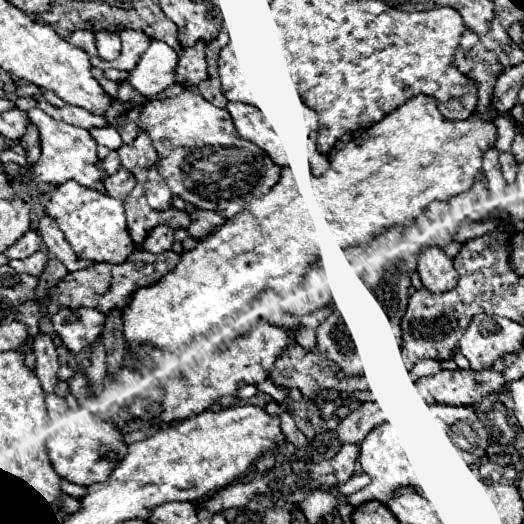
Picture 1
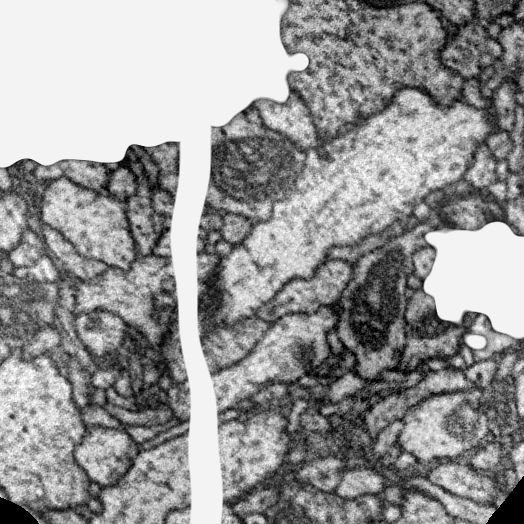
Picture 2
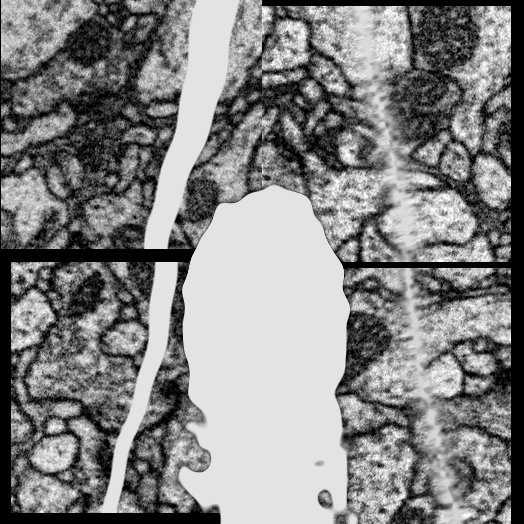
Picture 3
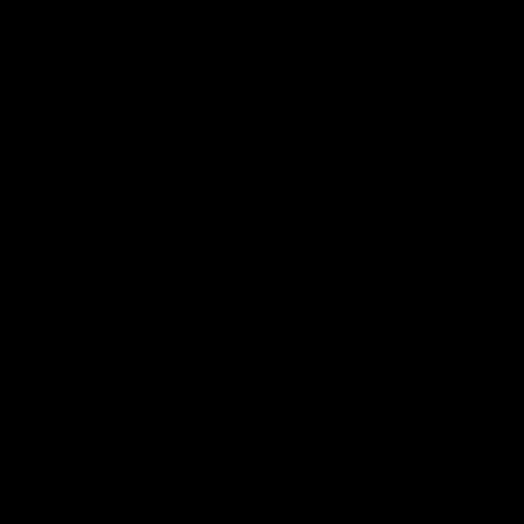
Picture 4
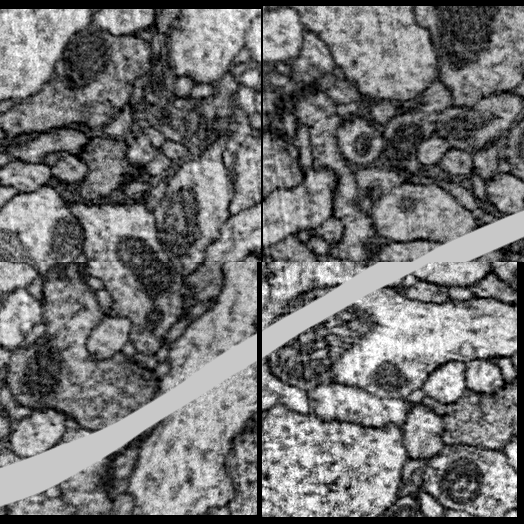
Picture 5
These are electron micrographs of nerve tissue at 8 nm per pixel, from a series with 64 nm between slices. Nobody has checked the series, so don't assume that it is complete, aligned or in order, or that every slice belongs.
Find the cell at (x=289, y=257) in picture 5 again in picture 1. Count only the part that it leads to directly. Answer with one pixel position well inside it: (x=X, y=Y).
(x=203, y=223)

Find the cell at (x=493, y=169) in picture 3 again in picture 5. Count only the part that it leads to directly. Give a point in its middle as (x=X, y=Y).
(x=507, y=193)

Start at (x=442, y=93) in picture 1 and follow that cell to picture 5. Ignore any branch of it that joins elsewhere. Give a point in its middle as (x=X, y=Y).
(x=293, y=477)

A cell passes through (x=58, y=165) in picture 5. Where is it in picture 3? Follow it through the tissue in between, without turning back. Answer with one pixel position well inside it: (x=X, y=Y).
(x=74, y=171)

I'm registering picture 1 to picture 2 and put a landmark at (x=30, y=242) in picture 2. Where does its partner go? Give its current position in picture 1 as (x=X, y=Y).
(x=30, y=236)

